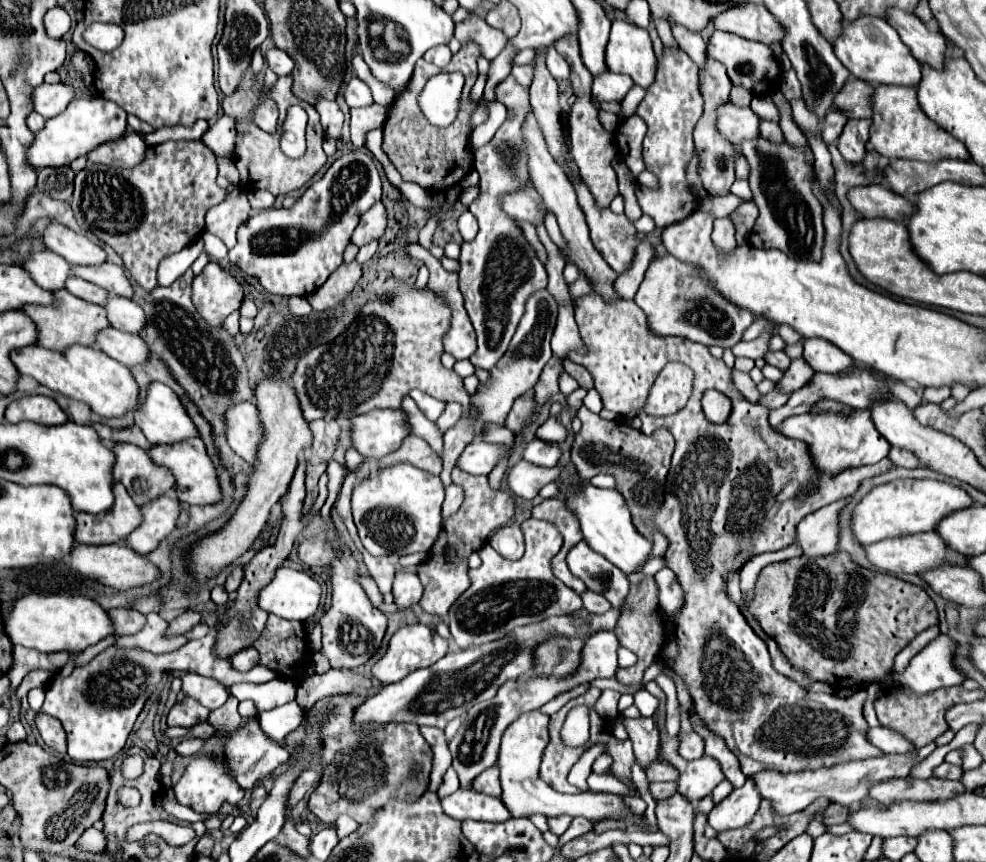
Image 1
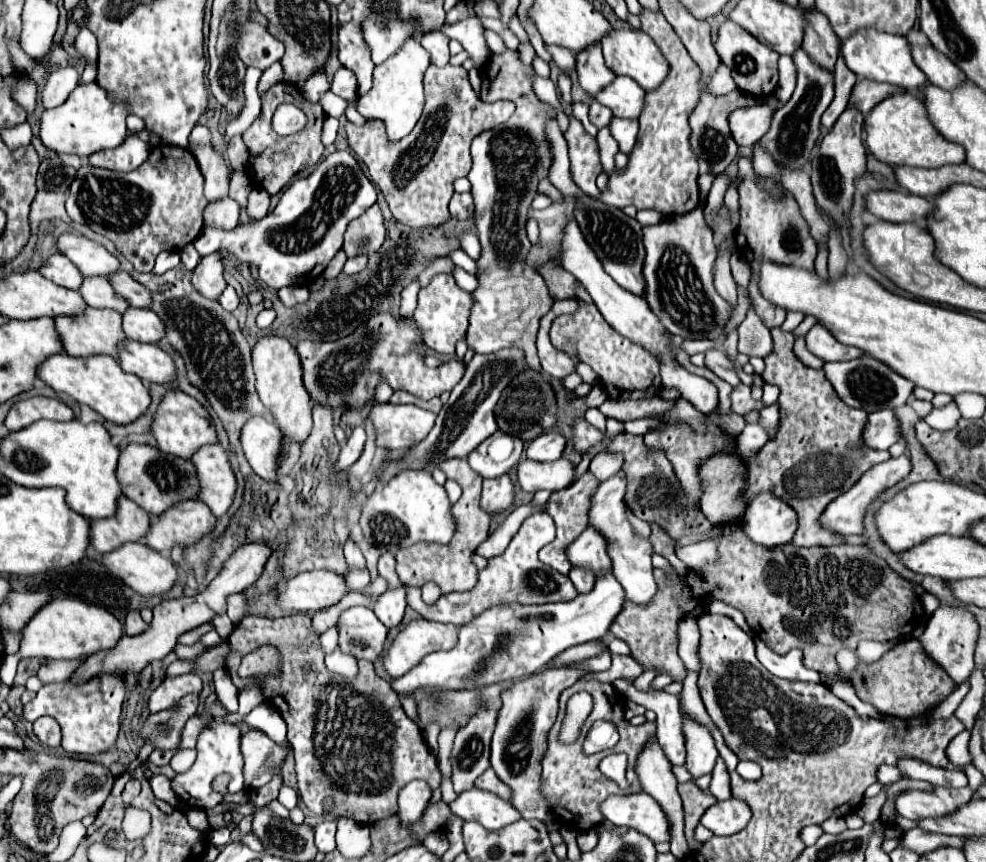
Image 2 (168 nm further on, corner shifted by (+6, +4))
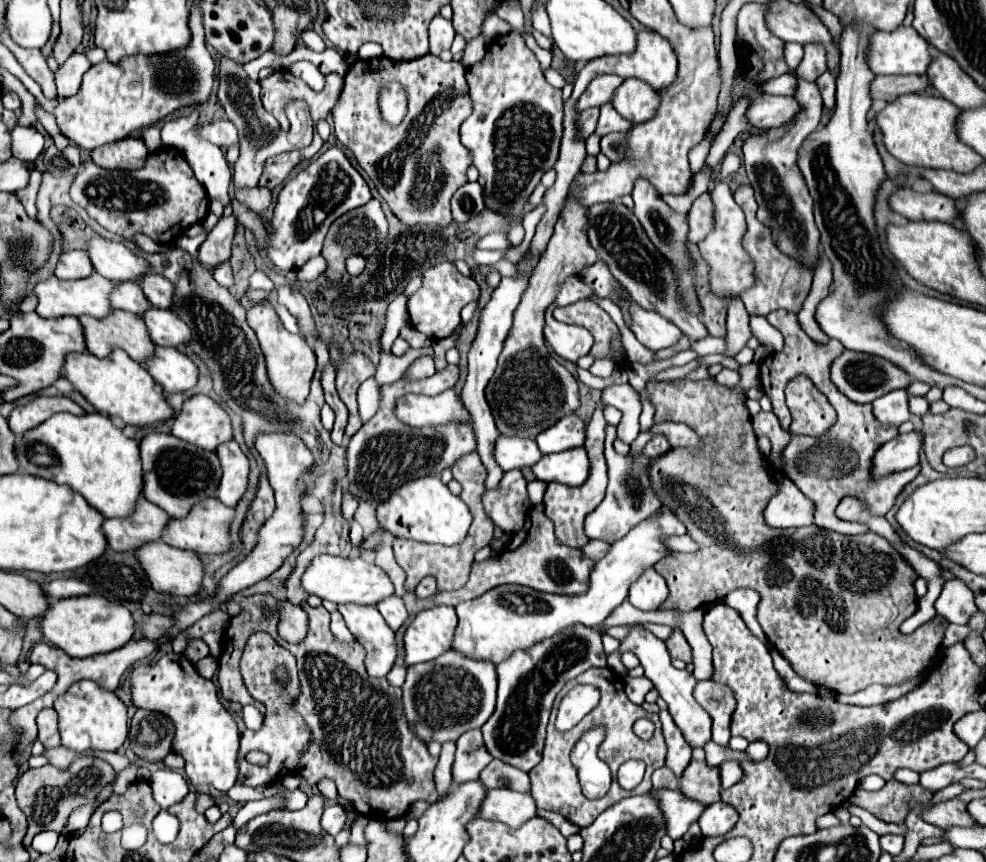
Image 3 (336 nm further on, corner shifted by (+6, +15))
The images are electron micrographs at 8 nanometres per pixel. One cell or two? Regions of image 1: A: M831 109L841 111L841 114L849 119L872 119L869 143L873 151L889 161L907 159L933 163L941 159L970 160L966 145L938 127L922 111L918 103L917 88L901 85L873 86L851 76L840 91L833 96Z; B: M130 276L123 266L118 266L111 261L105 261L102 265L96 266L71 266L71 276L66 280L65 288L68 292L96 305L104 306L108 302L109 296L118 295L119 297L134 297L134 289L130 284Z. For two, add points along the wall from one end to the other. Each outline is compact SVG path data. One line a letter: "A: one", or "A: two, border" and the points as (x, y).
A: two, border (875, 86), (871, 96), (871, 118)
B: two, border (71, 276), (80, 276), (105, 288), (111, 294)

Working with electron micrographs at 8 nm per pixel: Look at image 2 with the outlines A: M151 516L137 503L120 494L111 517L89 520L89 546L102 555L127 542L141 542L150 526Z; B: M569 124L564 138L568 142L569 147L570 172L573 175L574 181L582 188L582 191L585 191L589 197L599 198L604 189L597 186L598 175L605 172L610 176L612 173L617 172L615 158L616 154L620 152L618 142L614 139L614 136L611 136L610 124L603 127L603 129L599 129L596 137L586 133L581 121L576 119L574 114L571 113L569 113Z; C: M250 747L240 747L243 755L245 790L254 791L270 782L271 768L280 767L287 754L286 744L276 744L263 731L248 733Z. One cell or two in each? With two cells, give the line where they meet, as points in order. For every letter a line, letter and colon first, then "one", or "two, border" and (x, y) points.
A: one
B: two, border (596, 137), (599, 161), (603, 171)
C: one

